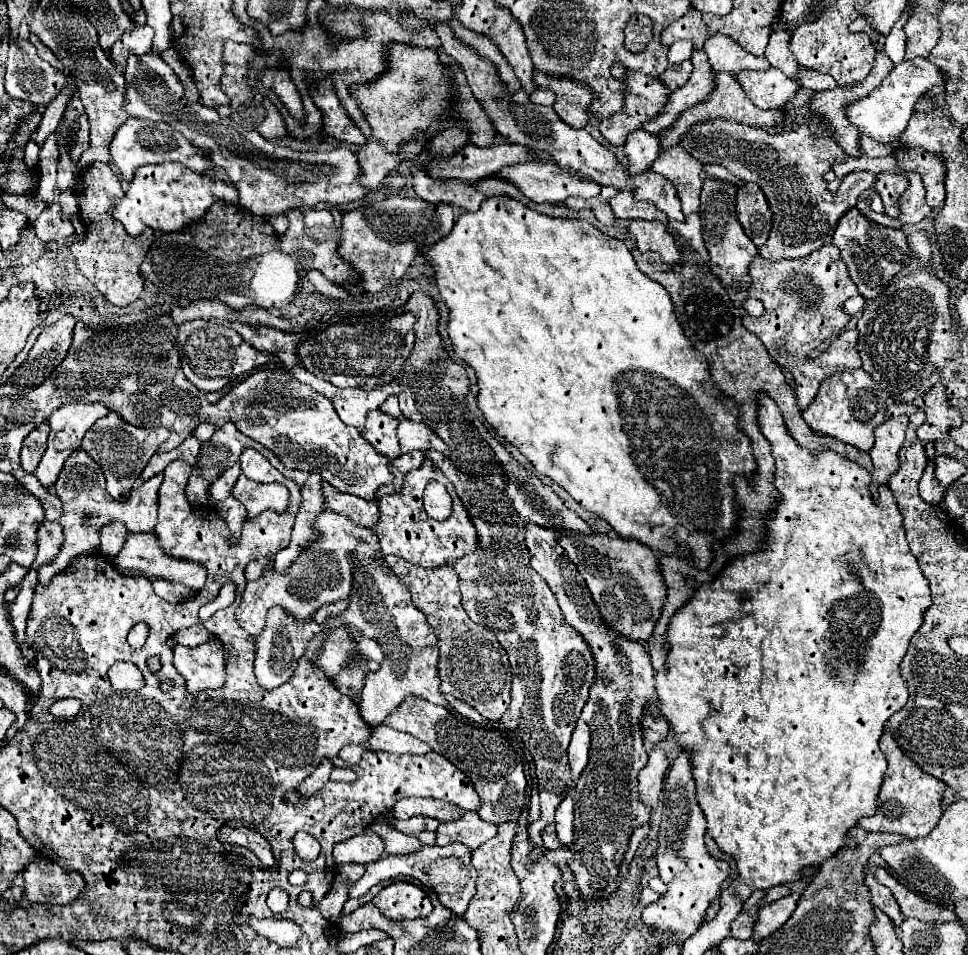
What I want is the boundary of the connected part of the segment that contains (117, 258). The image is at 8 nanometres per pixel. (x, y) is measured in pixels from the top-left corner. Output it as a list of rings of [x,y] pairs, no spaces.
[[[94,163],[92,167],[88,167],[78,177],[78,183],[74,185],[74,195],[80,201],[80,217],[86,227],[84,243],[76,241],[72,245],[72,255],[76,257],[82,275],[88,277],[112,305],[126,307],[134,303],[144,289],[140,263],[154,241],[154,231],[148,229],[148,233],[130,237],[122,224],[112,219],[111,207],[114,205],[112,199],[118,202],[125,192],[120,185],[120,179],[116,177],[116,173],[108,163]]]

